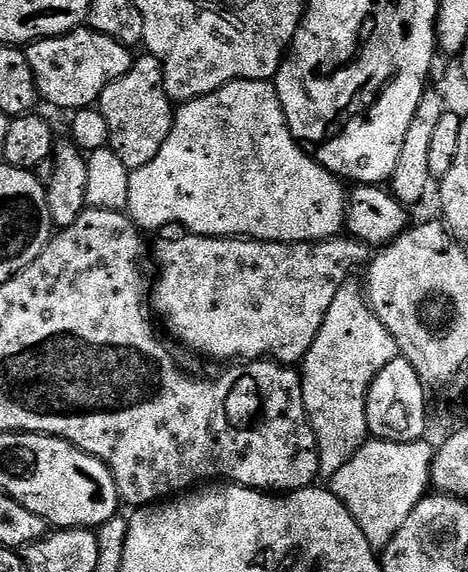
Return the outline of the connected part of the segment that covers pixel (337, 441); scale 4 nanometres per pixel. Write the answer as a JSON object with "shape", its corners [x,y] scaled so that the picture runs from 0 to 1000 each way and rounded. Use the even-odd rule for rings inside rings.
{"shape":[[[746,491],[735,503],[705,526],[705,540],[697,547],[697,561],[688,561],[688,575],[679,575],[679,589],[671,589],[671,603],[654,617],[645,636],[645,701],[658,724],[658,740],[667,755],[675,759],[675,771],[684,783],[684,830],[707,834],[722,827],[761,792],[782,769],[786,759],[786,731],[782,729],[782,701],[786,677],[833,638],[833,631],[850,626],[842,589],[786,537],[776,507]]]}

